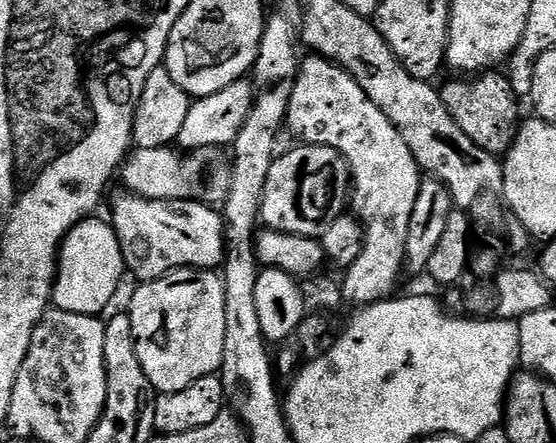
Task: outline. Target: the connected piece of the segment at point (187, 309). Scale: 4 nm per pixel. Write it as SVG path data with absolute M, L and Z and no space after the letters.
M183 267L180 271L170 271L161 279L155 279L149 283L140 283L137 291L132 295L132 304L126 307L126 314L134 325L134 341L136 342L136 352L138 361L142 361L142 369L146 369L146 377L150 377L150 385L159 394L178 393L186 389L186 385L194 385L198 377L217 374L222 365L222 353L226 349L226 289L223 278L215 270L201 269L198 267Z

